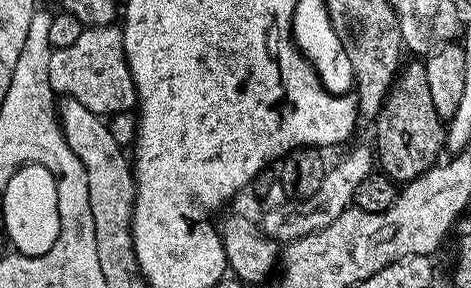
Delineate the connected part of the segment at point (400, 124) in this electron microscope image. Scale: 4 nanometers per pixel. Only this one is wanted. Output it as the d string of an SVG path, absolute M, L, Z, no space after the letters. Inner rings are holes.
M405 62L401 66L398 78L392 84L392 90L384 99L384 105L374 120L374 152L379 170L391 177L397 185L409 183L411 179L431 171L441 158L440 153L445 150L446 123L440 118L438 109L434 109L430 85L426 82L426 69L423 62L412 62L416 63Z

